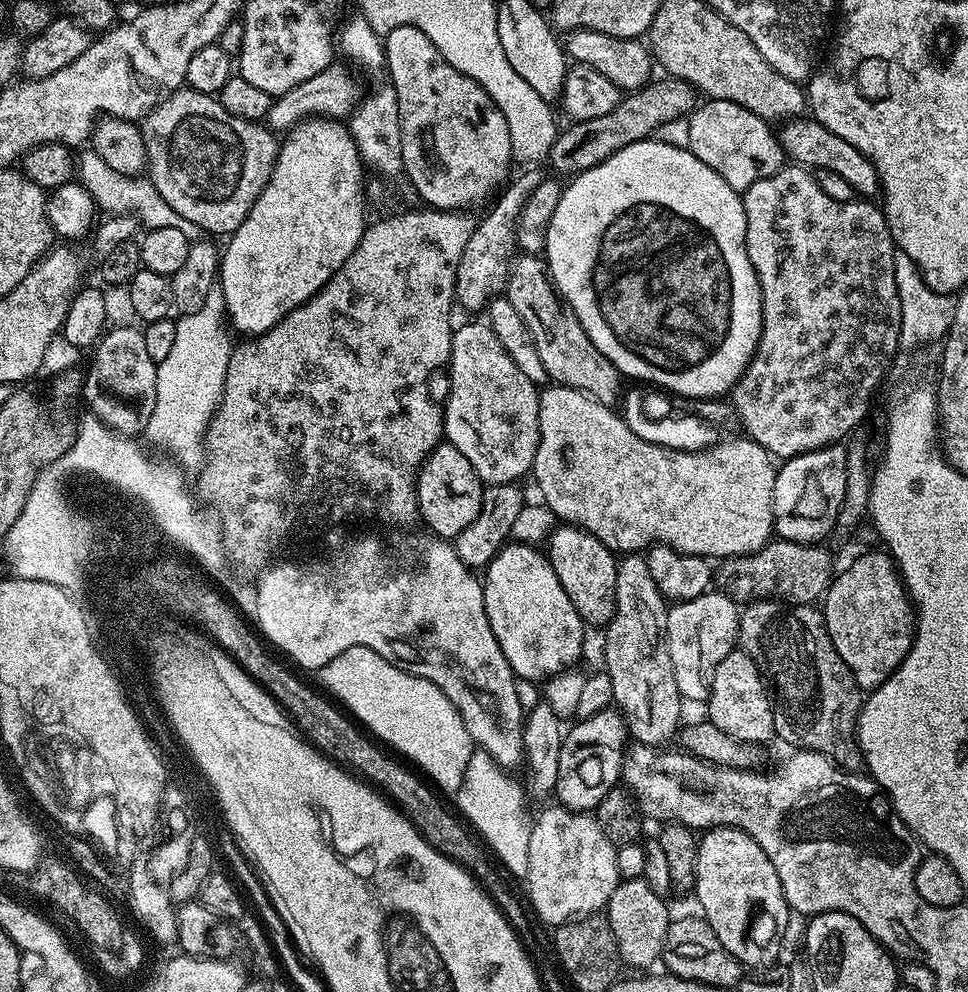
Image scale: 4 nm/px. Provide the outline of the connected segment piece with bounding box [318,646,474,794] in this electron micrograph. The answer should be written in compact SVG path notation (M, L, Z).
M350 646L350 650L342 650L342 654L338 654L338 658L334 658L329 664L318 669L318 676L320 676L321 684L319 687L325 693L333 692L345 705L340 704L377 741L385 740L385 742L380 742L387 745L389 749L397 748L401 752L399 755L405 761L413 760L413 762L408 762L415 765L441 793L454 794L462 786L462 778L466 774L470 754L474 750L474 741L462 722L460 712L452 705L450 698L446 698L446 694L442 694L442 690L438 690L438 686L434 686L426 678L410 674L405 668L400 668L397 664L390 663L389 660L384 660L382 654L378 654L366 646Z

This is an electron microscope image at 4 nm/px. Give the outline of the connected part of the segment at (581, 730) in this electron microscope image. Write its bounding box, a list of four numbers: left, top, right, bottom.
[554,706,630,813]

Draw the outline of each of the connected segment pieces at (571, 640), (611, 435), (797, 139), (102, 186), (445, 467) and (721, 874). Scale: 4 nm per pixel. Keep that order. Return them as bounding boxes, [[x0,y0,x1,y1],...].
[[482,542,584,682],[531,386,777,558],[778,118,880,198],[78,150,201,242],[416,442,485,538],[694,828,790,970]]

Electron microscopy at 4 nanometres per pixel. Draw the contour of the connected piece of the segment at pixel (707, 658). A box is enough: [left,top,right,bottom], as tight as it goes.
[666,590,740,701]

